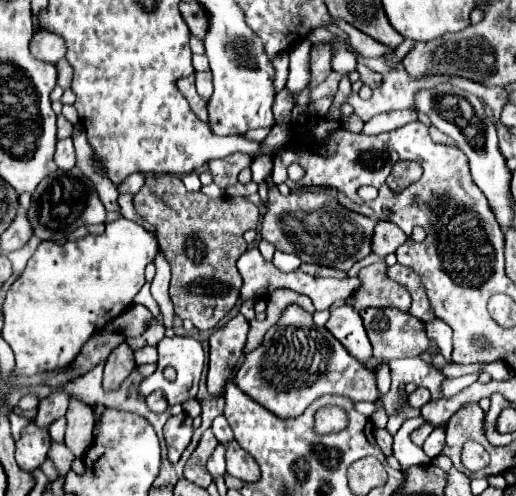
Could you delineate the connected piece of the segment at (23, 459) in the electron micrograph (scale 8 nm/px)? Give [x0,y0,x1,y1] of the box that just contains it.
[16,422,50,472]

